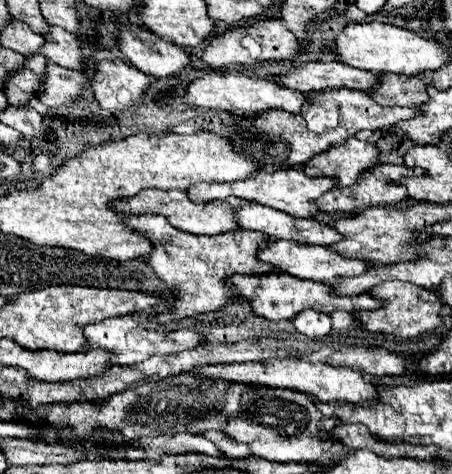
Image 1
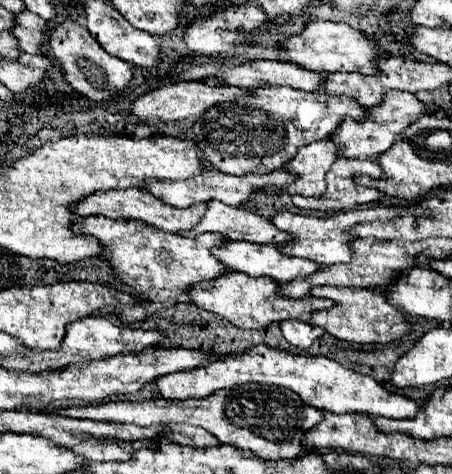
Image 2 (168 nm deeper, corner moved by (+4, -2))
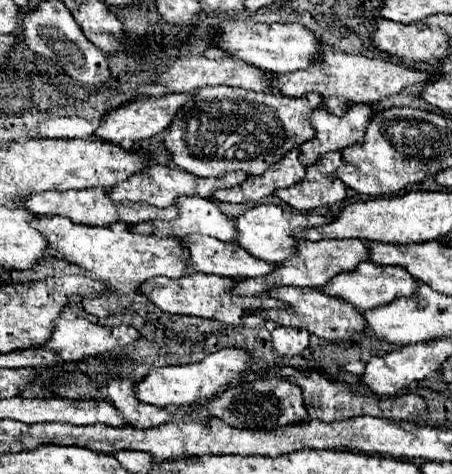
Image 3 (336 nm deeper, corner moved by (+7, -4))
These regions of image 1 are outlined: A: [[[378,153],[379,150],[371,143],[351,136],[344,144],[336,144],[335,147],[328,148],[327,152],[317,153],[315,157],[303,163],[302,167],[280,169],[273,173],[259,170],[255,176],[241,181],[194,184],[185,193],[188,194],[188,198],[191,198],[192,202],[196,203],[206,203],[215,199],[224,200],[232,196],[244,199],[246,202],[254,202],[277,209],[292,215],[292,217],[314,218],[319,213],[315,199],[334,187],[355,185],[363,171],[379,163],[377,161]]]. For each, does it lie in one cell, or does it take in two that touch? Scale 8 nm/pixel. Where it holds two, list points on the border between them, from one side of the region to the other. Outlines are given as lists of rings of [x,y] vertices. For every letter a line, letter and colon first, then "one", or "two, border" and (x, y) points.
A: two, border (302, 167), (301, 169), (308, 176), (331, 177), (335, 181), (334, 186)

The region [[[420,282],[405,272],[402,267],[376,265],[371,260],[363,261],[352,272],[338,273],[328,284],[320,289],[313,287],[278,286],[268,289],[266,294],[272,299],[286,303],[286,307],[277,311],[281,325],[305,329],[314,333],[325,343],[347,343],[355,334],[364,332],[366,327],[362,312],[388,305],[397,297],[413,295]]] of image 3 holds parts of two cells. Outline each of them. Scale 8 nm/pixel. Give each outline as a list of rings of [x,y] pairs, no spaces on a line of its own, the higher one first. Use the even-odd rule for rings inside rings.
[[[366,260],[357,265],[357,269],[353,269],[352,272],[338,273],[337,276],[332,277],[328,284],[321,287],[321,291],[328,294],[329,297],[343,299],[346,303],[354,305],[358,311],[364,312],[382,305],[388,305],[397,297],[413,295],[419,285],[419,280],[410,276],[409,272],[405,272],[402,267],[376,265],[371,260]]]
[[[282,285],[268,289],[266,294],[269,294],[272,299],[286,303],[284,309],[277,311],[281,325],[293,325],[293,327],[305,329],[310,334],[314,333],[320,337],[327,344],[328,341],[331,341],[329,344],[347,343],[353,339],[355,334],[364,332],[366,327],[362,312],[358,311],[354,305],[346,303],[343,299],[329,297],[328,294],[322,293],[321,288]]]

